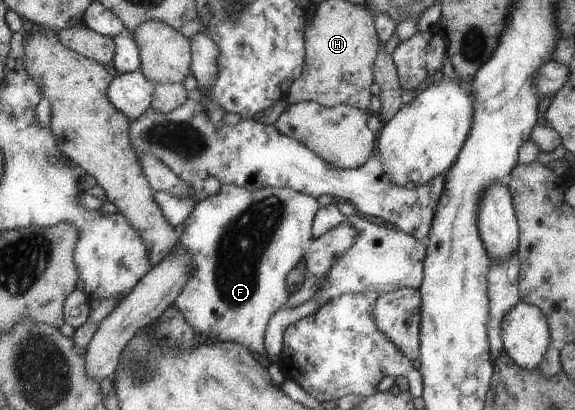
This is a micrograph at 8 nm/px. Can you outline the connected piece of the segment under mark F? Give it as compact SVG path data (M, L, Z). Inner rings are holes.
M220 185L219 192L202 196L194 204L194 210L187 215L183 232L179 238L184 251L192 260L191 276L182 292L174 300L174 305L182 312L183 318L196 331L217 342L237 341L257 357L265 356L264 342L266 324L283 304L298 307L313 299L328 270L353 243L355 231L347 223L334 226L320 237L313 238L311 228L318 212L317 200L311 195L281 187L267 187L250 191L235 185ZM298 262L304 264L304 281L295 291L286 288L285 278Z

